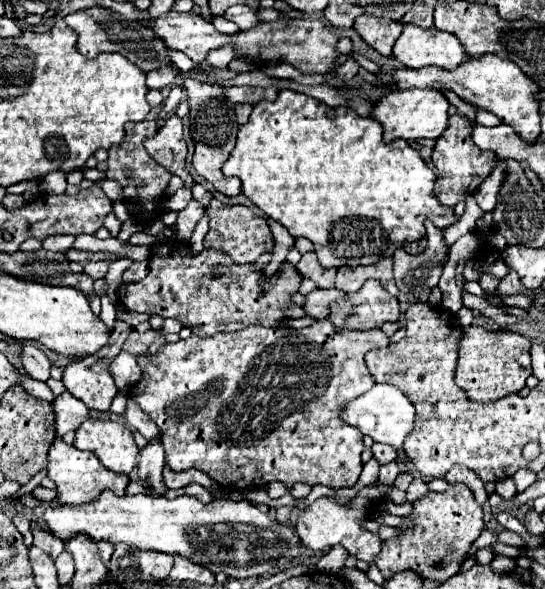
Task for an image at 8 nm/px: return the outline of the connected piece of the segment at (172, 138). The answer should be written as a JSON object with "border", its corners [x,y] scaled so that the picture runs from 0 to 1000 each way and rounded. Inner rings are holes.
{"border":[[[312,199],[290,219],[286,233],[264,239],[264,250],[301,287],[327,297],[338,307],[338,317],[356,317],[356,304],[341,287],[341,239],[334,236],[334,205],[327,199]]]}

